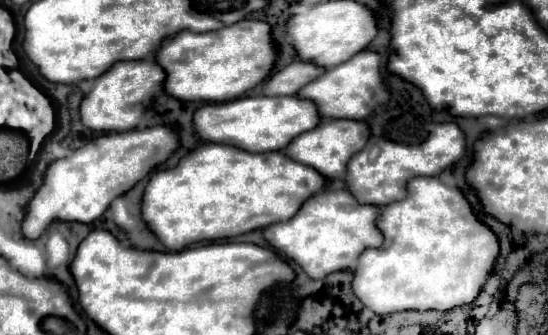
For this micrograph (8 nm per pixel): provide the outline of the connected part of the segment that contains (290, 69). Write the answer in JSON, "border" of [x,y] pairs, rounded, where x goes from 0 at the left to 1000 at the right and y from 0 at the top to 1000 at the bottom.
{"border":[[[535,185],[513,209],[505,209],[484,251],[480,281],[487,287],[516,287],[516,281],[542,281],[557,251],[578,239],[593,221],[593,203],[571,185]]]}

